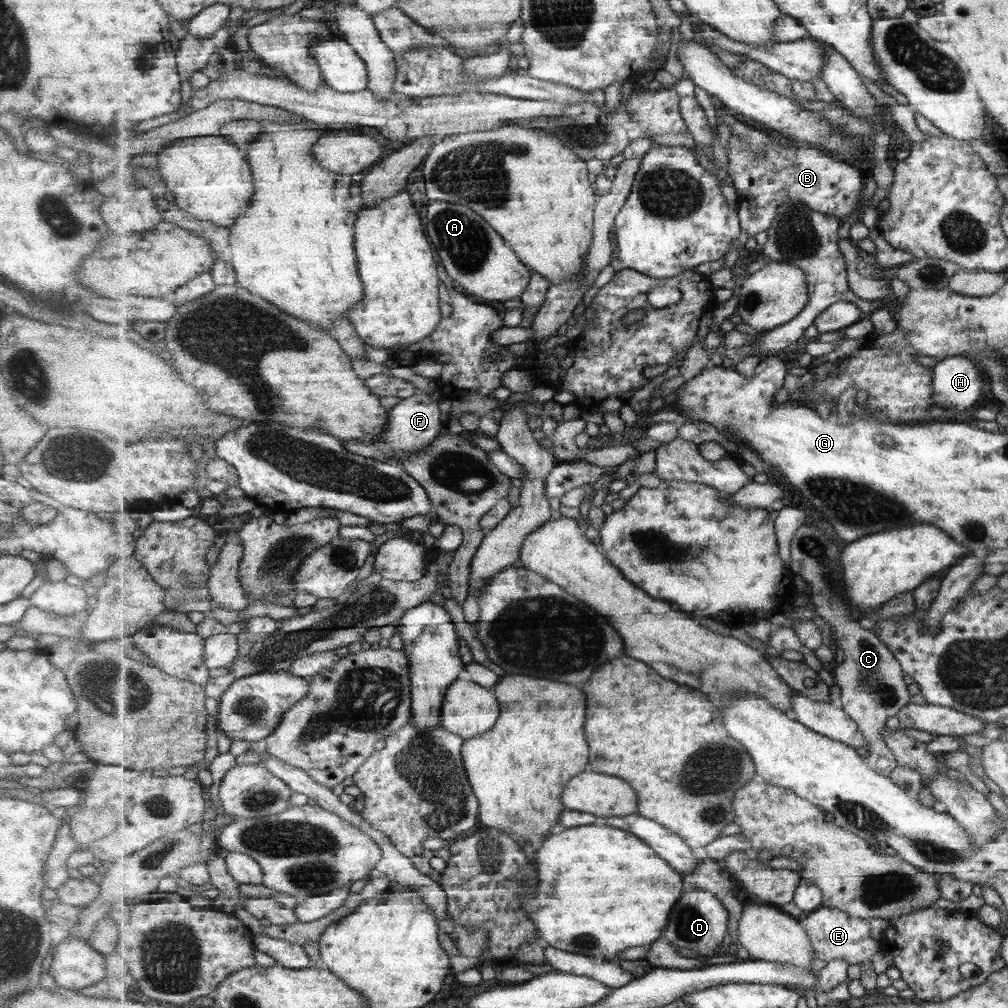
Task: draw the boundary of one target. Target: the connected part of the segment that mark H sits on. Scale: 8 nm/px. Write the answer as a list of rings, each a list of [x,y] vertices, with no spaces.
[[[957,355],[944,358],[937,363],[933,369],[933,398],[937,402],[937,407],[949,408],[953,412],[967,412],[969,408],[973,408],[977,404],[977,400],[983,394],[983,380],[981,378],[981,370],[979,364],[973,364],[971,360],[965,356]]]

